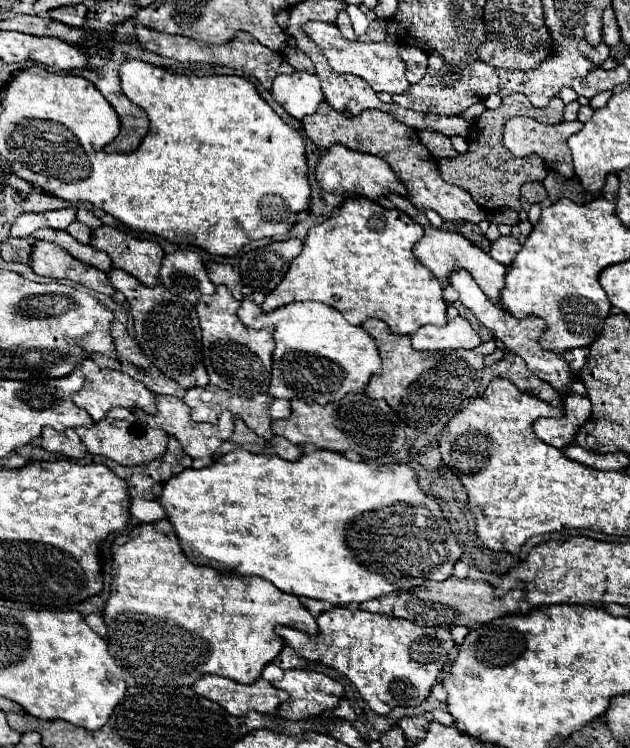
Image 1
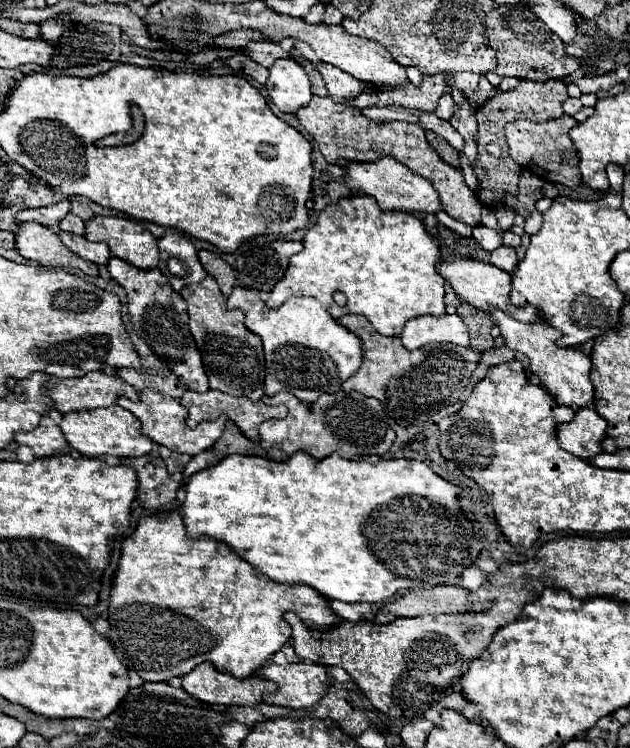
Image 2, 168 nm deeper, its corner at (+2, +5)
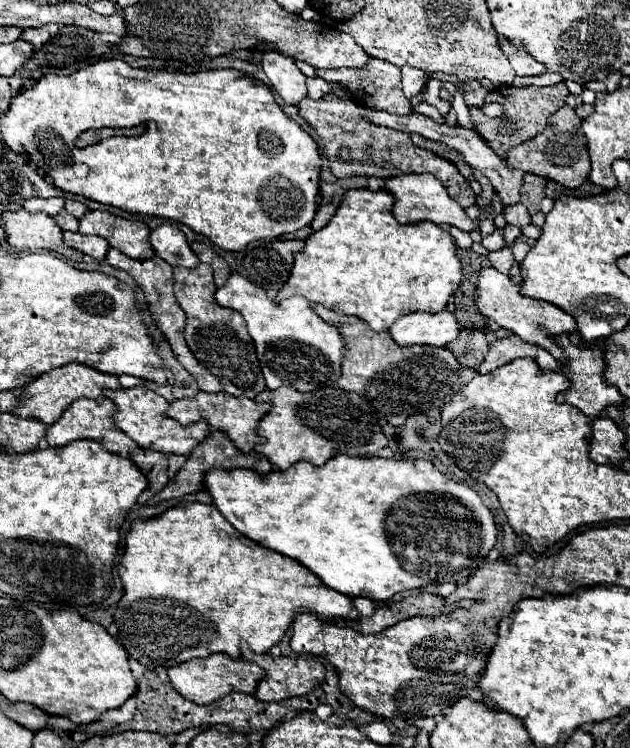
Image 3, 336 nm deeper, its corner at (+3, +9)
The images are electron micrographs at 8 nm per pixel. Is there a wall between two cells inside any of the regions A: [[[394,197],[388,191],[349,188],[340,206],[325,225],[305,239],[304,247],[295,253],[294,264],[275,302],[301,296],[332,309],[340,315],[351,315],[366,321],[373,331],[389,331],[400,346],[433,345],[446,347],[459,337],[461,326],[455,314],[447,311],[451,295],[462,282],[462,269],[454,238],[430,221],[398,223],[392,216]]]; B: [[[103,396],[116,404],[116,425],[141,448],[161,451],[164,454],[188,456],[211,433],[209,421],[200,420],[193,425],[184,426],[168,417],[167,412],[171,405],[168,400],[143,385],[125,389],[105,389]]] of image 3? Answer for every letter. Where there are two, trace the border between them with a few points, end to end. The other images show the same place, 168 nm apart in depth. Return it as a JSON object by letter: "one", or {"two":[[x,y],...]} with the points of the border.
{"A":{"two":[[445,308],[437,312],[422,310],[407,312],[400,316],[389,327],[389,330]]},"B":"one"}

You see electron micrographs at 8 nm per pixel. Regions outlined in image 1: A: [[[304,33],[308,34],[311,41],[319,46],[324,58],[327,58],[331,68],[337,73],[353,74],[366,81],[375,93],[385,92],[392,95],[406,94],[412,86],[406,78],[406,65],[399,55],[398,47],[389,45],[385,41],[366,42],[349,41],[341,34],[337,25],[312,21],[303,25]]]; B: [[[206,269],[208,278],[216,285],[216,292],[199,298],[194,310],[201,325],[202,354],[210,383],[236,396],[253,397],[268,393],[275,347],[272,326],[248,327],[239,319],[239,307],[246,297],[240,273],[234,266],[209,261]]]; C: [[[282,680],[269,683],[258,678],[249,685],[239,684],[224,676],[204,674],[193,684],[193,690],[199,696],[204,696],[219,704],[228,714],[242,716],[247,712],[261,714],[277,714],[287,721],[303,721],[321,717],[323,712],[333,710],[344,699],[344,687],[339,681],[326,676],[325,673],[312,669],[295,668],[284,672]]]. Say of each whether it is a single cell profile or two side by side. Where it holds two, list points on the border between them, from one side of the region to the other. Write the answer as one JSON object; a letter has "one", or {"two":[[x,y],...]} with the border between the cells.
{"A":"one","B":{"two":[[216,285],[224,285],[240,301]]},"C":{"two":[[271,684],[281,689],[289,697],[288,701],[283,702],[276,709],[277,713]]}}

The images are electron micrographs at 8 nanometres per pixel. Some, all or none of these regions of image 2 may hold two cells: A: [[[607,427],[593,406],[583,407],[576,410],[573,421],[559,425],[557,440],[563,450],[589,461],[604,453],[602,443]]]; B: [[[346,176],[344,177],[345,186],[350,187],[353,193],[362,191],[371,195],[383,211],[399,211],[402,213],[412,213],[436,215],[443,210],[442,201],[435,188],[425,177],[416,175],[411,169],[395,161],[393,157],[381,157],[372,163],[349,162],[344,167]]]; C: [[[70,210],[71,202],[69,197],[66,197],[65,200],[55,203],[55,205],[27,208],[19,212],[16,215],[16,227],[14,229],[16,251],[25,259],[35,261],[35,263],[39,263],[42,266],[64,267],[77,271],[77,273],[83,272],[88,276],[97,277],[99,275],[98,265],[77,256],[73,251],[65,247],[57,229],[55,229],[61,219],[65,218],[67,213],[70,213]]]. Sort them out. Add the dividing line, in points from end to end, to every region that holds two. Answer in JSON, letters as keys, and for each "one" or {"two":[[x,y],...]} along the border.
{"A":"one","B":"one","C":{"two":[[16,225],[24,220],[37,220],[54,227]]}}

